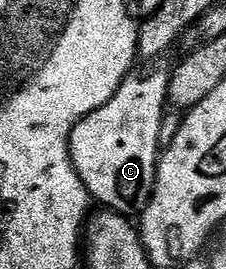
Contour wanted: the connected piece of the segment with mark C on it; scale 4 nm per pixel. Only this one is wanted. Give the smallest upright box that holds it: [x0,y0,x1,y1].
[69,72,169,215]

